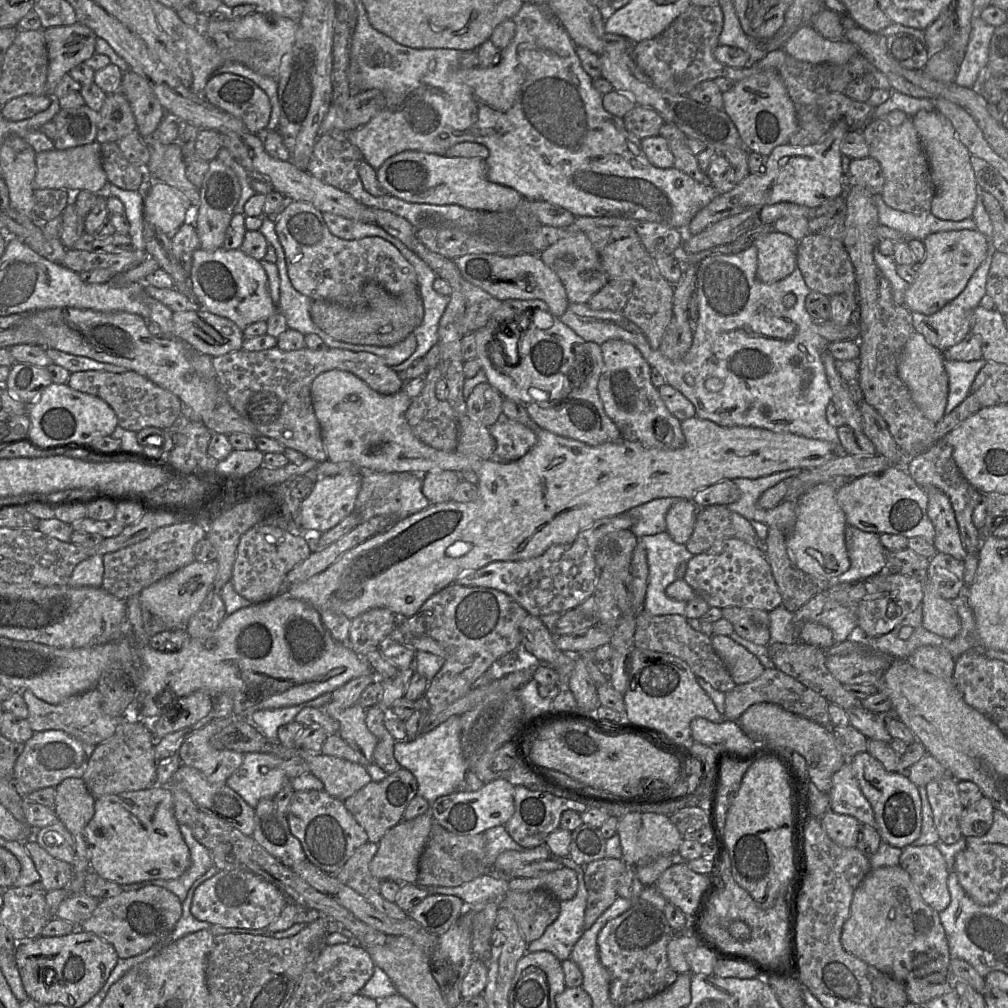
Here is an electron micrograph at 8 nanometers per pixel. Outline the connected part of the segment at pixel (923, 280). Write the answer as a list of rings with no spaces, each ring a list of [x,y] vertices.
[[[978,230],[937,232],[922,240],[926,255],[917,265],[917,277],[904,294],[904,306],[910,312],[932,315],[955,299],[966,287],[969,279],[986,258],[988,243]]]

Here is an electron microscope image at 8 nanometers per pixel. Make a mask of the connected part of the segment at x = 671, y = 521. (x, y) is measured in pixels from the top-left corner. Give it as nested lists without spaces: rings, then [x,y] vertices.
[[[680,499],[666,514],[666,531],[678,544],[689,540],[696,519],[698,508],[692,501]]]

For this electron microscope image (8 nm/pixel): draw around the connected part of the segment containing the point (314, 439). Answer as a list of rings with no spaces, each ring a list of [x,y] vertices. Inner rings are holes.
[[[277,346],[250,352],[243,349],[212,358],[218,386],[226,394],[231,407],[257,430],[258,435],[279,441],[307,458],[321,463],[327,461],[319,421],[315,416],[311,385],[323,372],[338,369],[350,372],[370,388],[384,395],[402,389],[404,381],[381,357],[369,352],[353,352],[330,348],[283,351]]]

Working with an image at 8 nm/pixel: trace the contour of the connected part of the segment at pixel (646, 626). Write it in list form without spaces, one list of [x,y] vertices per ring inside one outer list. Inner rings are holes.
[[[642,611],[636,617],[634,644],[639,649],[670,654],[682,659],[696,676],[703,678],[720,692],[727,693],[736,685],[724,662],[713,649],[710,637],[694,630],[684,616],[654,616]]]

